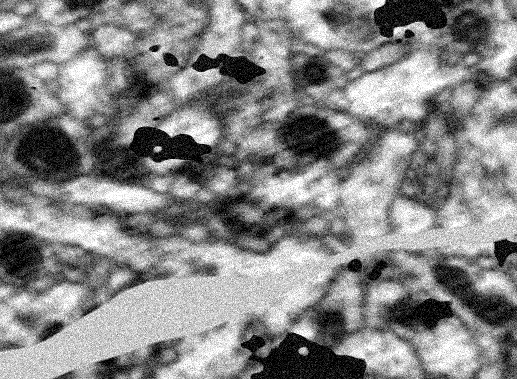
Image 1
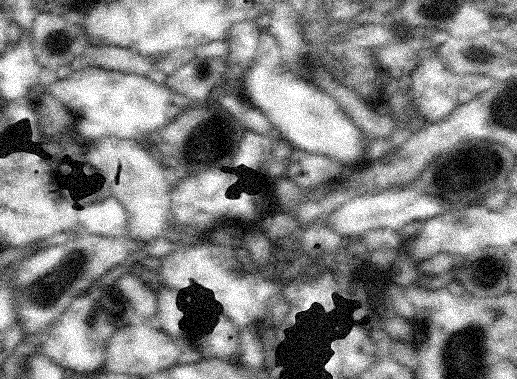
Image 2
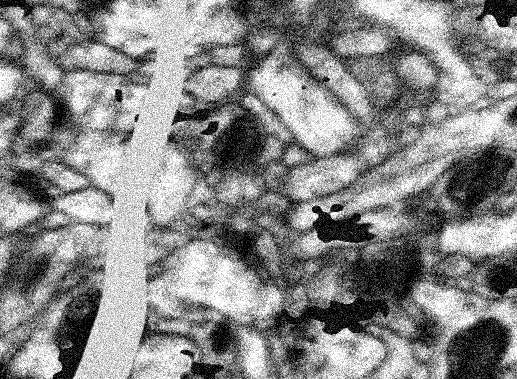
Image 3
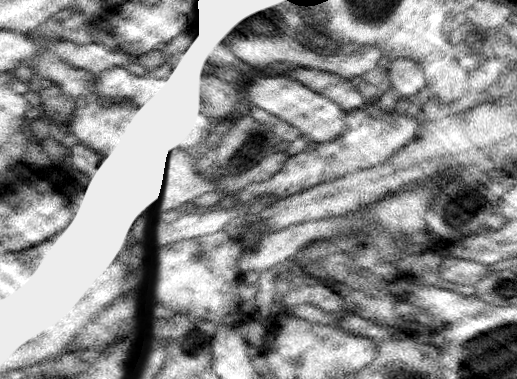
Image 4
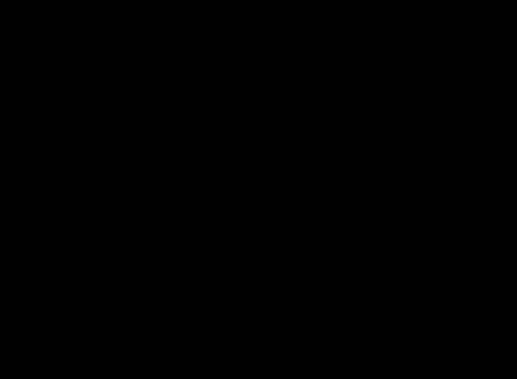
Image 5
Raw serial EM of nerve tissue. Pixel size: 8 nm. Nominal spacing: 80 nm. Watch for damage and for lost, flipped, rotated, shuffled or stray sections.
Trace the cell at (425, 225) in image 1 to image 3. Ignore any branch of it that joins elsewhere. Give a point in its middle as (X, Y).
(88, 206)

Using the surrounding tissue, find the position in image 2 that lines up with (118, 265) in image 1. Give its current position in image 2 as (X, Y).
(390, 284)

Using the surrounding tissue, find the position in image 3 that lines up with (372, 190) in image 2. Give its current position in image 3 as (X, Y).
(380, 200)

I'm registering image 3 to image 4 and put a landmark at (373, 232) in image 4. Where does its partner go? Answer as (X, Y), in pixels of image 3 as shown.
(386, 231)

